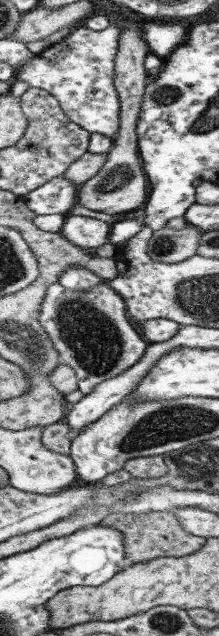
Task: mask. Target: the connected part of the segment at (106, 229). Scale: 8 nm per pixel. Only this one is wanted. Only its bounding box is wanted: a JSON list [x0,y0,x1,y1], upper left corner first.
[61,215,111,248]

